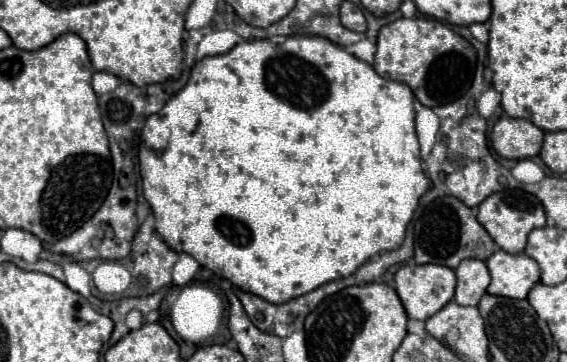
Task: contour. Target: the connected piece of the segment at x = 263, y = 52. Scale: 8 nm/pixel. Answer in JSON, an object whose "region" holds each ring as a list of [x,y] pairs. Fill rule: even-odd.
{"region":[[[291,36],[280,44],[268,40],[246,40],[220,56],[206,56],[194,64],[186,86],[170,98],[160,112],[148,116],[140,134],[140,176],[144,198],[152,206],[156,232],[174,252],[186,252],[214,274],[230,280],[240,290],[256,294],[272,304],[312,292],[314,288],[354,274],[372,256],[396,250],[420,196],[430,188],[420,162],[418,138],[414,132],[414,94],[408,84],[382,78],[374,68],[344,48],[320,36]]]}

